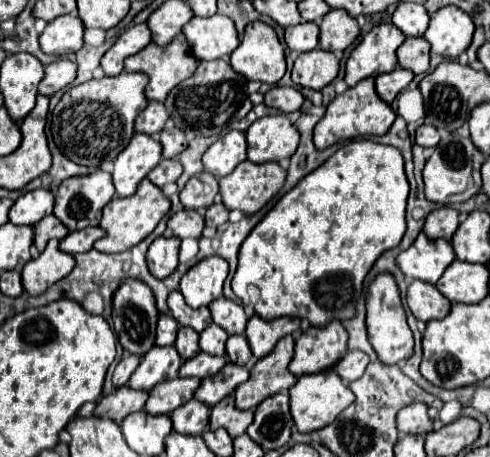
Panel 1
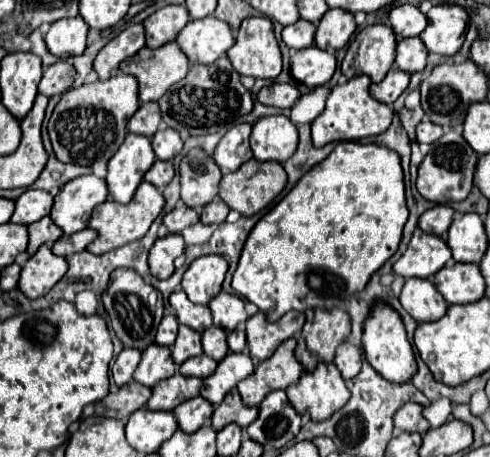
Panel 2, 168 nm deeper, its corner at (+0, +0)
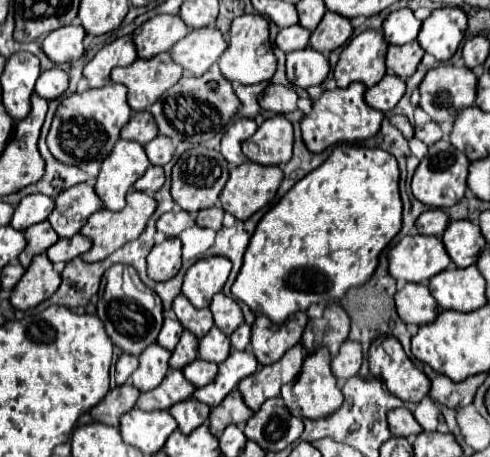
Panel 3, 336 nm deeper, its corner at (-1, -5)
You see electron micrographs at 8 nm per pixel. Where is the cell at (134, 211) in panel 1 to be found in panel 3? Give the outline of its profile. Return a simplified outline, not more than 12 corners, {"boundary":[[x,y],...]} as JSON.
{"boundary":[[130,190],[124,210],[98,210],[80,234],[100,262],[142,234],[156,210],[152,196]]}

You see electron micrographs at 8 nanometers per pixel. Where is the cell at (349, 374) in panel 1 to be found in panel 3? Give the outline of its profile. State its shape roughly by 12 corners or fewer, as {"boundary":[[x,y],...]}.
{"boundary":[[346,340],[332,358],[332,374],[342,382],[362,364],[362,346]]}

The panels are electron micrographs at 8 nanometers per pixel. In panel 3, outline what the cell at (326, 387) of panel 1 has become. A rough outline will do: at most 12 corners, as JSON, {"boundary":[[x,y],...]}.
{"boundary":[[326,346],[306,356],[300,376],[282,386],[292,414],[330,416],[344,396]]}

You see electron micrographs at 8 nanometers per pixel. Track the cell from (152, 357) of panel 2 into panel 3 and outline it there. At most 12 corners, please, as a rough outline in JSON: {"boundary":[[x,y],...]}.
{"boundary":[[158,344],[140,354],[130,376],[140,392],[156,388],[170,370],[170,352]]}

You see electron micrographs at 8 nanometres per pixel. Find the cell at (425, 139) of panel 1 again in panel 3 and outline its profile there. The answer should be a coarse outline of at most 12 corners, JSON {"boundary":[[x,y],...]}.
{"boundary":[[436,122],[414,128],[414,136],[430,146],[444,134]]}

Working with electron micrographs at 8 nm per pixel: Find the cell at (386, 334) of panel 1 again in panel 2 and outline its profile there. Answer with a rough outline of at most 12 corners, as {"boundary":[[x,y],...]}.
{"boundary":[[383,299],[363,325],[363,351],[389,381],[417,371],[401,315]]}

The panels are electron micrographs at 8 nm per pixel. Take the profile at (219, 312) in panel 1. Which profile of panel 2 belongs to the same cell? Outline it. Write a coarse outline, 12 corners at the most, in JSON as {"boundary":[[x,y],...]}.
{"boundary":[[221,291],[209,301],[213,323],[225,331],[247,321],[245,303]]}

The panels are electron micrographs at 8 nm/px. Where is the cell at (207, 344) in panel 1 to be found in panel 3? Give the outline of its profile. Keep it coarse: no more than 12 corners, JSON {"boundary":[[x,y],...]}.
{"boundary":[[216,326],[200,340],[198,356],[224,362],[230,354],[230,338]]}

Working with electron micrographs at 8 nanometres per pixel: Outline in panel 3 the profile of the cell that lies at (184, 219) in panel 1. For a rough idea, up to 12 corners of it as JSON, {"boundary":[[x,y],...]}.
{"boundary":[[166,212],[156,228],[166,236],[178,236],[196,224],[188,212]]}

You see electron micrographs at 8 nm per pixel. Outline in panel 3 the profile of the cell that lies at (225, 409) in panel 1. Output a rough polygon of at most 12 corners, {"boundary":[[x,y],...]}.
{"boundary":[[232,390],[210,412],[210,432],[228,424],[242,426],[254,412]]}

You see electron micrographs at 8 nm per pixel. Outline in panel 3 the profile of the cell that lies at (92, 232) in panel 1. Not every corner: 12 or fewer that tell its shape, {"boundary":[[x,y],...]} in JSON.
{"boundary":[[86,236],[60,238],[46,254],[54,264],[66,264],[88,252]]}

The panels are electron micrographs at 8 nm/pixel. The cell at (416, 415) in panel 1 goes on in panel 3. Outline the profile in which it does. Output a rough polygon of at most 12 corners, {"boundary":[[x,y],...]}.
{"boundary":[[408,408],[388,414],[392,436],[416,436],[422,432]]}

